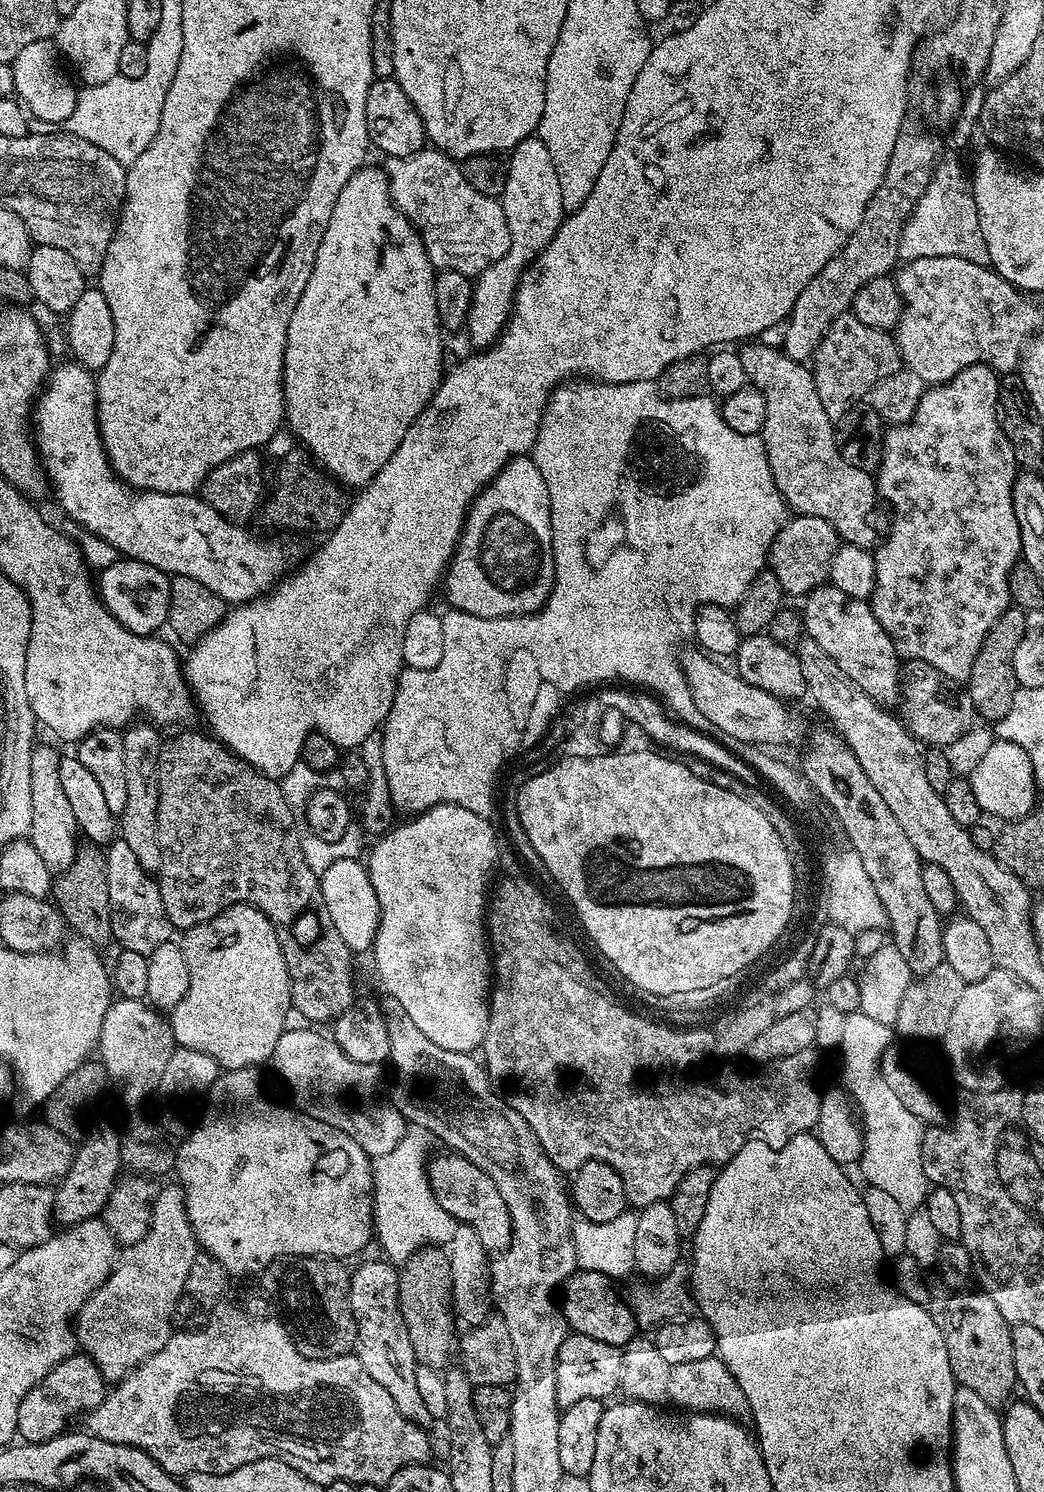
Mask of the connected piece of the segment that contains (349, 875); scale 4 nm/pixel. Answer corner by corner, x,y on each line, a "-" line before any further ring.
343,859
334,862
320,877
323,902
334,928
354,954
360,954
367,949
369,951
375,945
377,928
380,925
380,907
367,867
361,861

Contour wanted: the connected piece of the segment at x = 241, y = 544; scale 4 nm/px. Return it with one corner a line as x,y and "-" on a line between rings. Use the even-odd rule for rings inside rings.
67,363
62,365
61,368
56,366
51,369
50,375
34,404
34,428
35,431
36,428
40,431
40,440
38,436
38,455
44,469
44,475
48,478
48,483
54,496
56,492
56,500
60,503
61,510
74,523
81,524
86,531
93,532
98,539
105,540
112,548
117,548
120,551
117,553
123,554
127,559
146,562
146,566
154,566
158,570
162,570
172,576
194,578
194,582
202,582
202,586
206,586
206,590
214,590
214,594
218,594
218,598
222,598
225,605
239,606
241,604
249,604
251,600
258,600
261,596
271,592
281,577
289,571
287,550
276,540
259,540
254,533
247,532
244,529
247,527
227,520
222,514
218,514
218,510
211,508
199,495
189,494
183,496
182,494
162,494
161,492
140,492
139,494
134,494
133,489
129,488
123,480
114,475
108,461
108,455
104,449
104,443
100,437
100,427
98,426
98,418
96,417
96,376
78,363

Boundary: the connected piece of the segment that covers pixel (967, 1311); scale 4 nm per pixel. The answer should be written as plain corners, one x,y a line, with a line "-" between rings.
975,1291
951,1297
949,1312
942,1324
944,1341
957,1385
973,1390
988,1405
1000,1408
1011,1401
1010,1396
1018,1386
1012,1329
999,1313
994,1300
981,1291

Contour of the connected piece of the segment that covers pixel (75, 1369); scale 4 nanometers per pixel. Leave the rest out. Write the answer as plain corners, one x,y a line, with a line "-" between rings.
73,1354
67,1356
61,1364
42,1378
38,1386
22,1398
22,1406
18,1406
18,1422
16,1435
25,1444
45,1444
55,1436
65,1435
69,1431
71,1420
87,1417
107,1398
110,1391
109,1381
98,1370
98,1366
89,1356

